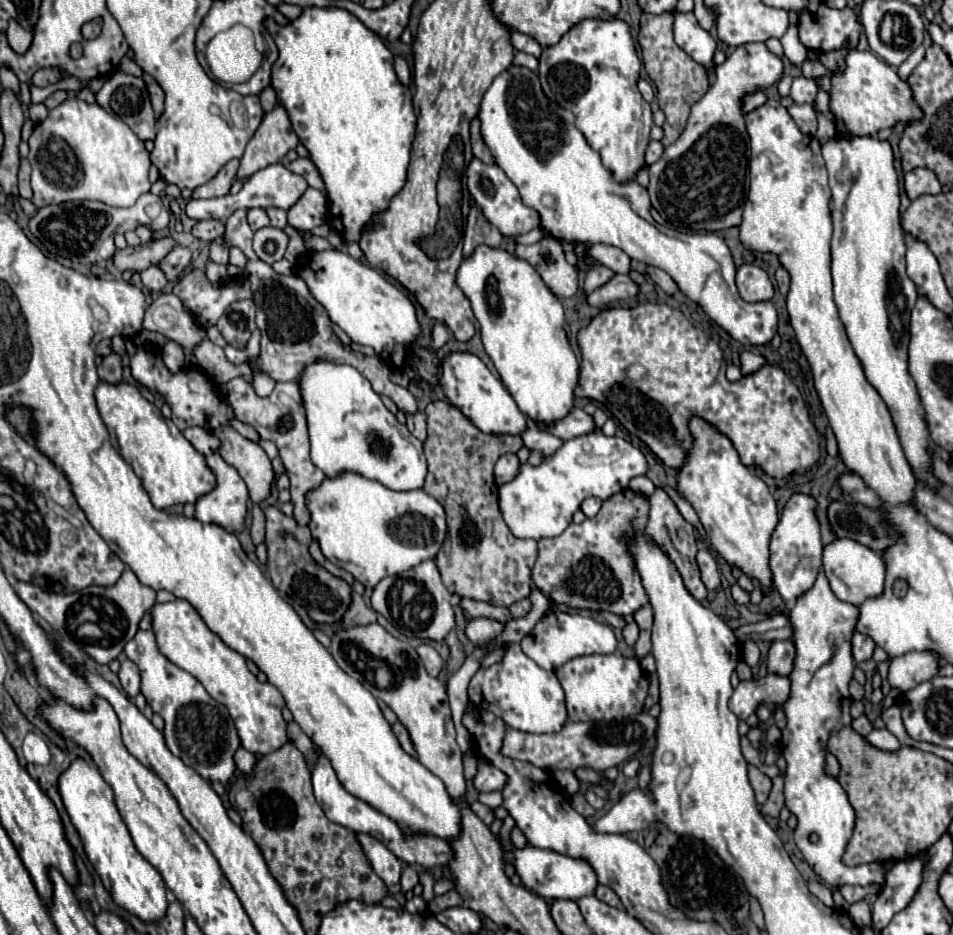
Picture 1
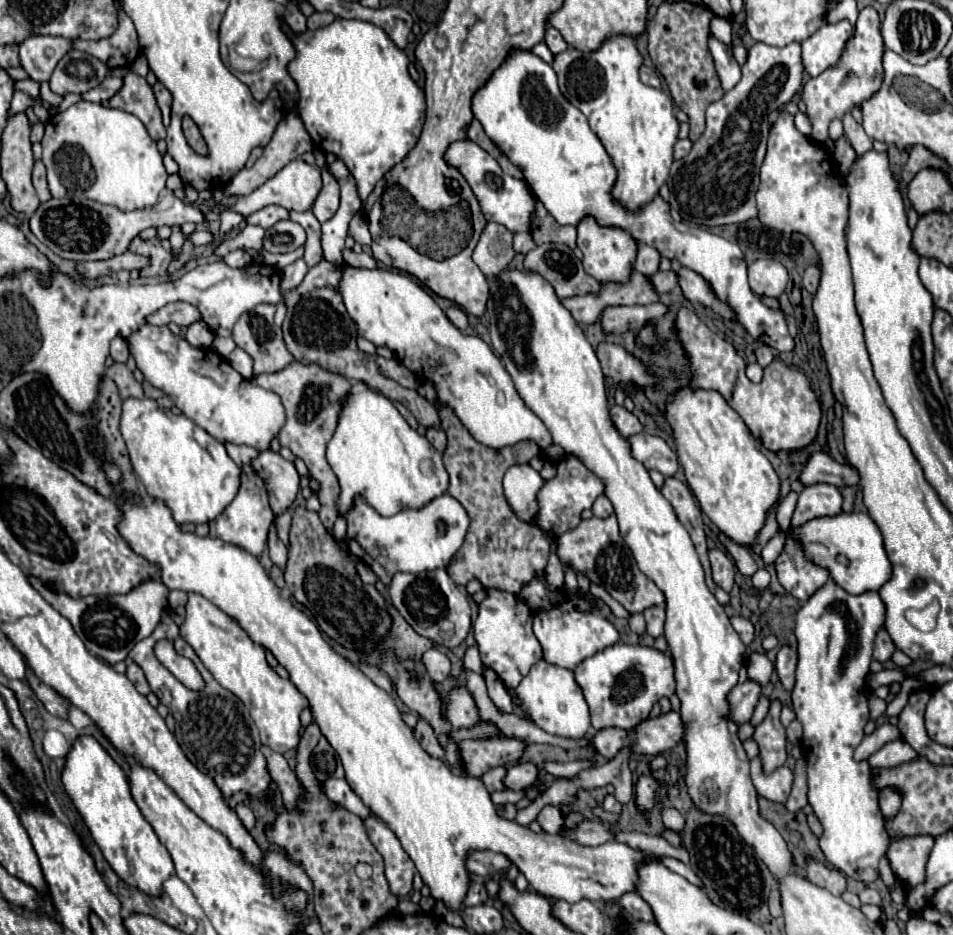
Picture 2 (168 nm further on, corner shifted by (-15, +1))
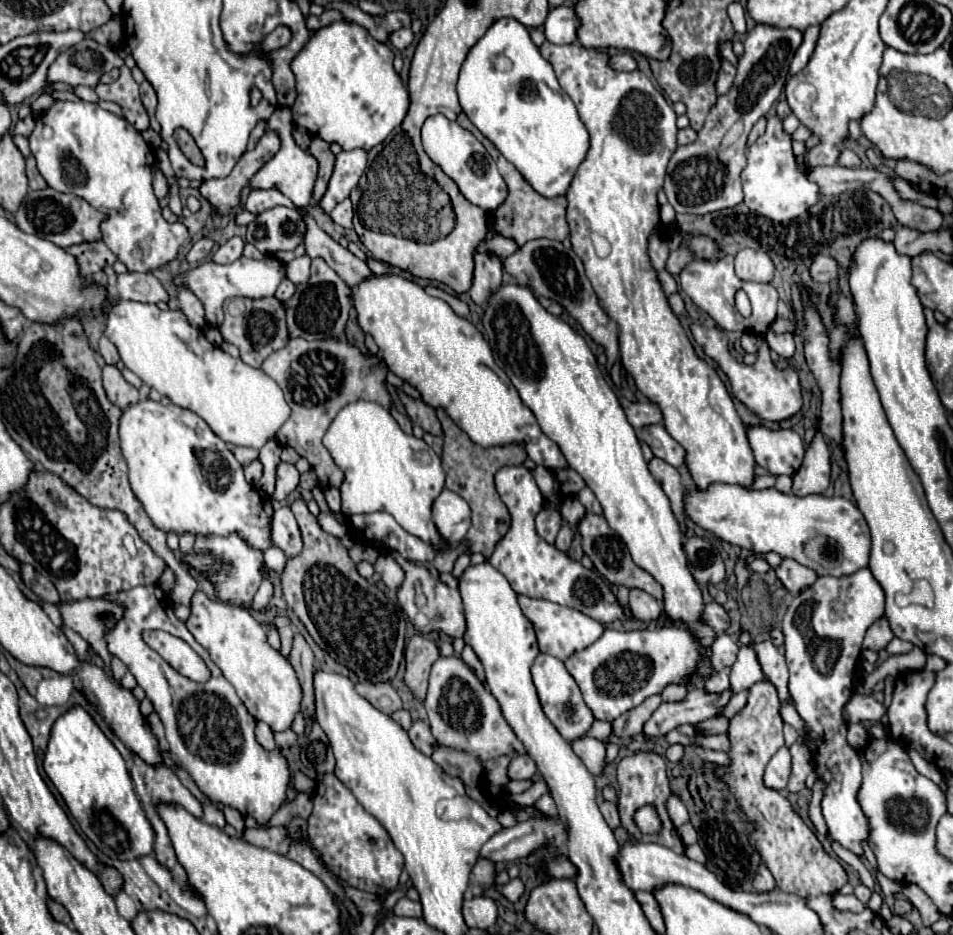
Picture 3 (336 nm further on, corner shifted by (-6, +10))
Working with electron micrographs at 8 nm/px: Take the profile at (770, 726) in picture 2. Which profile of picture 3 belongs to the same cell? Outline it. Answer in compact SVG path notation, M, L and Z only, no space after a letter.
M759 681L749 689L747 705L731 719L729 739L731 739L731 765L721 767L721 779L731 787L735 799L747 813L749 821L757 825L751 835L751 843L759 847L763 863L775 877L775 883L781 891L793 893L799 897L831 893L835 895L845 883L847 873L837 859L829 857L815 833L803 823L803 819L791 809L789 801L781 797L775 789L763 785L763 769L769 759L783 747L783 721L779 717L779 697L777 689L769 681Z

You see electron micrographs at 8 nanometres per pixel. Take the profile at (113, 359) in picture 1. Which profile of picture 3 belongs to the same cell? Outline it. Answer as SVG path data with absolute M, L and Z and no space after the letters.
M115 365L103 367L103 387L107 391L107 397L121 409L139 401L139 391L123 379L121 371Z

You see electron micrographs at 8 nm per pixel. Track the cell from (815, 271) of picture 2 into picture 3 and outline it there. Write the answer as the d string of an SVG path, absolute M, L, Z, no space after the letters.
M817 255L809 265L809 275L817 283L829 283L839 277L839 265L827 255Z

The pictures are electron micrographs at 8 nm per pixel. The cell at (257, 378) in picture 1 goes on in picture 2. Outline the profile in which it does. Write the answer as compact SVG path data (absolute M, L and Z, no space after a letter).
M258 304L254 310L250 312L244 312L236 326L234 326L234 342L236 346L240 346L242 350L246 350L252 360L254 360L254 376L260 376L260 374L266 374L266 372L278 372L282 368L286 368L294 358L292 354L288 352L286 344L284 344L284 338L282 338L282 328L278 328L274 324L274 312L276 312L276 306L272 304Z

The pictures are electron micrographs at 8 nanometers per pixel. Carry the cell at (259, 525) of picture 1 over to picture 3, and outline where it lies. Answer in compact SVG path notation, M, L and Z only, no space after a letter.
M279 507L273 513L273 529L271 529L271 539L273 543L285 551L287 557L297 555L299 547L301 547L301 535L299 535L299 527L295 523L295 517L291 513L291 509Z

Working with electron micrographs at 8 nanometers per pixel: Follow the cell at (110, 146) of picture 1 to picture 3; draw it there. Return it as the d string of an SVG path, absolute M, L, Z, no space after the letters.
M55 101L43 115L37 115L37 125L29 135L29 143L31 153L37 159L37 169L49 187L61 193L79 195L107 215L107 221L103 221L103 241L129 271L147 273L177 257L181 243L187 239L187 229L181 223L169 225L161 217L161 207L151 189L155 157L141 133L125 117L101 109L97 103Z

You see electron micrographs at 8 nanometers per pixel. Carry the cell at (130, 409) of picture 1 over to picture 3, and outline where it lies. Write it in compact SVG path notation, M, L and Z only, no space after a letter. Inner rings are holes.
M143 399L123 409L119 419L119 439L129 467L131 489L143 503L143 509L155 527L175 533L191 531L195 535L229 535L237 531L253 547L261 551L269 547L271 501L267 497L263 501L263 497L245 481L243 467L199 415L177 405L165 407L157 401ZM203 451L217 453L229 469L219 477L219 489L213 489L207 479L201 461Z

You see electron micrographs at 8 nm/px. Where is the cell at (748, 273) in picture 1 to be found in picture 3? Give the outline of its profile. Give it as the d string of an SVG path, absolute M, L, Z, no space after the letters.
M743 249L735 255L735 273L743 281L769 283L773 279L775 267L771 257L765 251Z

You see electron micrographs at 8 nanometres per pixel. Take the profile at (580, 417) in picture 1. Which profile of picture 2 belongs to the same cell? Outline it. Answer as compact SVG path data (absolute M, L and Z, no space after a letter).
M612 404L612 420L616 424L616 428L620 430L622 436L634 436L634 434L640 434L644 430L644 424L632 414L628 412L624 406L618 406L618 404Z

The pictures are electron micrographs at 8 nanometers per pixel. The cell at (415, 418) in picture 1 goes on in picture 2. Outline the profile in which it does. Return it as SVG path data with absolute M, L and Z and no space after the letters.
M428 428L426 432L426 438L430 440L430 444L438 450L438 452L444 452L446 448L446 434L442 430L434 430L434 428Z

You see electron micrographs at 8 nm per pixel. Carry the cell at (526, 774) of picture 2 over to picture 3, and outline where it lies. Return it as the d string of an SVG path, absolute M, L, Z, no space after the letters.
M523 753L523 755L517 755L511 759L507 775L509 775L509 779L531 779L535 775L535 771L537 771L535 761L527 753Z

